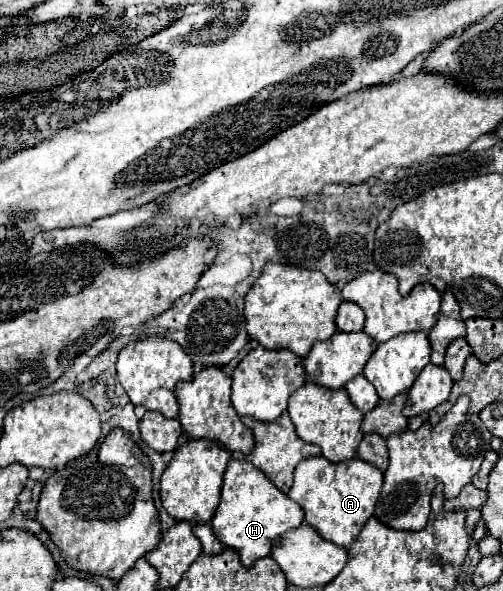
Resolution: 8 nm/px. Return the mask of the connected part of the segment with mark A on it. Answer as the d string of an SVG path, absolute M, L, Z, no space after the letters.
M324 456L306 458L294 470L294 484L288 496L302 506L306 514L306 522L338 546L348 548L360 530L364 528L366 520L372 516L376 500L382 492L382 472L360 460L352 458L346 462L330 462Z

